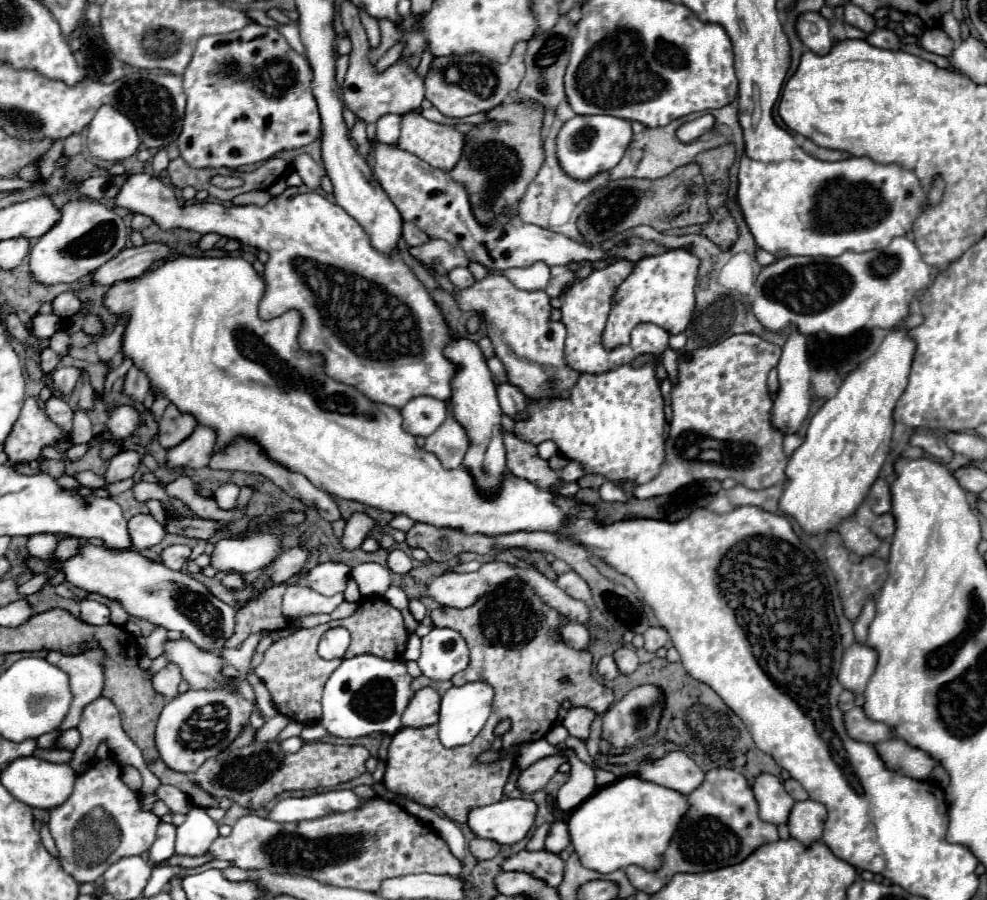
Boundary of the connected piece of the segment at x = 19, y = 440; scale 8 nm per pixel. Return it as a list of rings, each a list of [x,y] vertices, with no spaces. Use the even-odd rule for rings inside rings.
[[[28,397],[22,407],[22,415],[14,423],[8,439],[4,441],[4,453],[12,465],[16,463],[42,463],[42,449],[52,447],[58,441],[70,441],[66,435],[38,405],[34,397]]]

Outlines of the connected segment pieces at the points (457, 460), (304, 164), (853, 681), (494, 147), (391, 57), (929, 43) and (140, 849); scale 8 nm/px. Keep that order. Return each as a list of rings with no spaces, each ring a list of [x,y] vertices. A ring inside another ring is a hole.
[[[448,415],[448,419],[430,437],[426,437],[424,449],[434,453],[446,469],[458,469],[468,449],[466,431],[452,415]]]
[[[298,155],[294,159],[294,169],[300,173],[304,185],[308,185],[310,189],[320,189],[320,181],[326,175],[322,163],[316,163],[310,155]]]
[[[854,643],[842,657],[838,681],[842,683],[844,689],[856,695],[856,705],[864,703],[864,689],[868,685],[870,675],[874,673],[874,667],[876,667],[876,653],[866,645]]]
[[[504,103],[488,111],[490,121],[466,135],[466,147],[458,165],[450,171],[456,183],[466,187],[474,219],[484,227],[496,221],[502,211],[510,211],[524,195],[544,161],[540,127],[544,111],[532,103]]]
[[[400,41],[400,43],[396,43],[396,45],[376,63],[376,69],[378,69],[378,71],[384,71],[384,69],[388,69],[390,65],[394,65],[394,63],[400,59],[400,53],[402,53],[402,51],[404,51],[404,43]]]
[[[926,29],[922,33],[922,37],[920,37],[920,45],[926,51],[936,53],[936,55],[942,55],[942,57],[950,57],[952,51],[954,51],[952,39],[942,29]]]
[[[106,759],[94,763],[90,769],[76,777],[72,797],[64,805],[50,811],[48,827],[60,851],[60,863],[64,871],[70,873],[78,883],[96,883],[104,875],[104,871],[118,859],[140,855],[150,849],[156,837],[158,817],[150,811],[140,809],[138,793],[122,783],[118,763]],[[96,807],[106,813],[106,819],[86,819],[86,815]]]

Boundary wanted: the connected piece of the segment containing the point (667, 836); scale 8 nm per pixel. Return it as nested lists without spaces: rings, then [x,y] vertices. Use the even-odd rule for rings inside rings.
[[[636,775],[622,777],[620,781],[598,789],[580,807],[570,813],[568,829],[574,851],[580,855],[584,867],[598,873],[612,873],[638,865],[646,871],[662,867],[662,855],[686,813],[686,795],[644,781]]]

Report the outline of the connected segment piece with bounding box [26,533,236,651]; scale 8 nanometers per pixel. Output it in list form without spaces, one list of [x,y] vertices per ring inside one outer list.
[[[38,533],[30,535],[26,541],[26,551],[30,557],[50,563],[56,571],[62,571],[66,581],[74,587],[98,593],[110,601],[122,605],[122,609],[138,619],[146,619],[154,625],[160,625],[170,631],[182,631],[196,647],[204,651],[222,649],[224,641],[234,633],[234,615],[232,605],[216,599],[200,581],[182,571],[172,571],[162,563],[156,563],[132,549],[110,549],[106,545],[80,543],[78,553],[60,561],[56,549],[62,541],[62,535]]]

